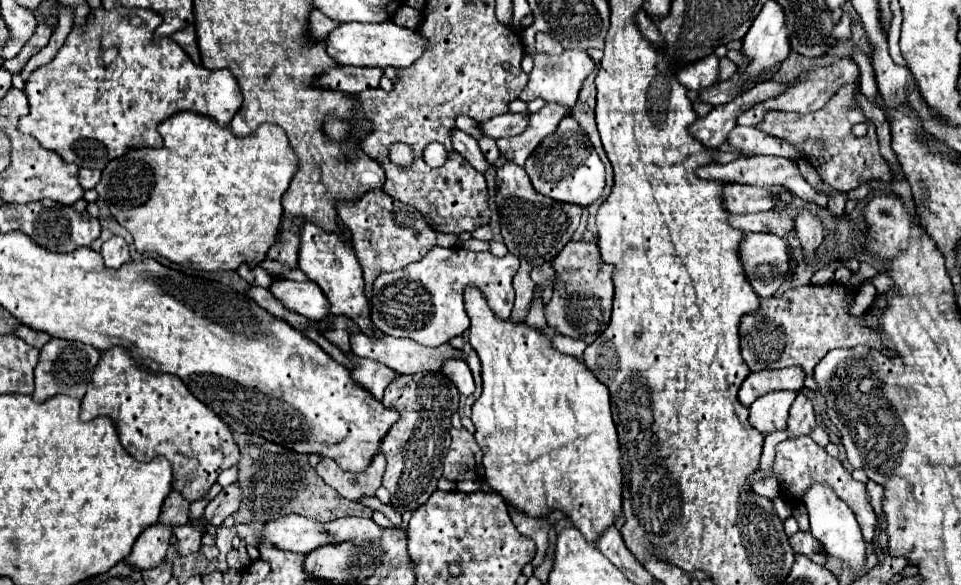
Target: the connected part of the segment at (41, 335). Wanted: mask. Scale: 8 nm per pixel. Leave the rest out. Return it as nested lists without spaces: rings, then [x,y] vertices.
[[[21,325],[15,330],[15,335],[23,339],[27,344],[41,350],[51,339],[47,333],[35,331],[28,326]]]

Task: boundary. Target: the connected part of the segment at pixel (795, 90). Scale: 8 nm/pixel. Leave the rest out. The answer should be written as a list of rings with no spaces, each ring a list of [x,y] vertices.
[[[841,58],[841,60],[837,60],[829,68],[815,68],[811,72],[803,74],[801,82],[797,82],[795,86],[791,86],[779,98],[773,98],[773,100],[767,100],[763,104],[757,104],[749,112],[741,114],[739,120],[737,120],[737,124],[741,124],[741,126],[757,126],[763,120],[765,112],[769,112],[769,110],[785,110],[785,112],[799,112],[799,114],[821,110],[821,106],[825,106],[831,100],[831,96],[837,94],[837,90],[841,86],[845,86],[845,84],[857,84],[857,80],[859,80],[859,68],[857,68],[857,64],[851,58]]]

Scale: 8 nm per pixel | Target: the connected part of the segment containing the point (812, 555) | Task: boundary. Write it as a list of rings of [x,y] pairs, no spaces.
[[[797,532],[797,534],[793,534],[791,538],[791,546],[793,546],[793,550],[797,552],[797,554],[803,554],[803,556],[807,556],[809,560],[813,560],[813,562],[817,562],[817,564],[825,564],[827,562],[827,552],[821,548],[821,544],[813,538],[813,534],[811,532]]]

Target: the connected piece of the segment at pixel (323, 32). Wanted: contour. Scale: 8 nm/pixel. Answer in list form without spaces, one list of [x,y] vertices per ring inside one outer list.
[[[319,10],[311,12],[311,20],[309,20],[309,34],[313,40],[325,40],[325,36],[329,36],[329,32],[333,28],[337,28],[339,22],[327,18],[325,14],[321,14]]]

